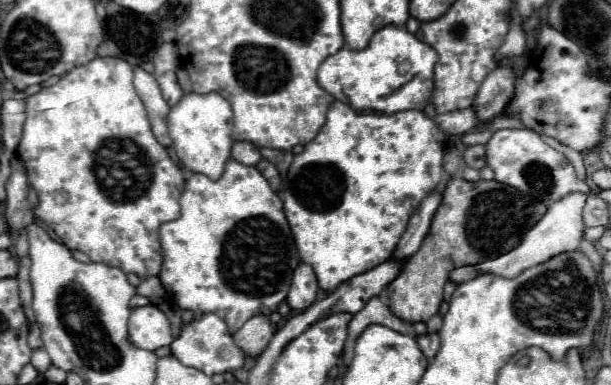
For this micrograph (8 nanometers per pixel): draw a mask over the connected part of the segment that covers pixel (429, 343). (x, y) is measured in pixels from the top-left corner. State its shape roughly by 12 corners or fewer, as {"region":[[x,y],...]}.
{"region":[[437,333],[419,335],[423,355],[429,361],[437,355],[441,343]]}

